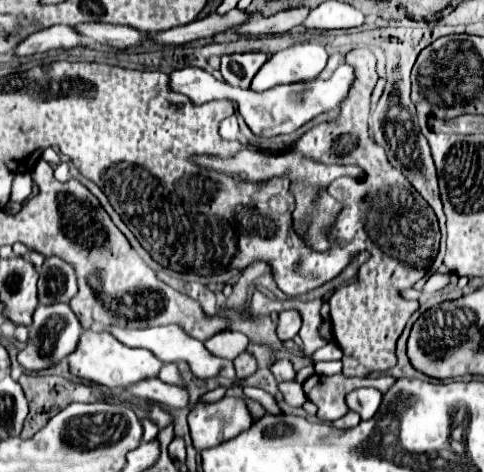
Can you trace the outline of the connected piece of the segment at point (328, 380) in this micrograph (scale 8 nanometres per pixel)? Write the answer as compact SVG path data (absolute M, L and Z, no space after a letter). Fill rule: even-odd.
M314 374L308 380L302 382L304 394L308 400L312 400L318 406L318 418L322 422L334 422L350 412L346 404L348 392L356 388L376 388L382 394L386 394L396 378L392 376L380 376L380 378L348 378L344 374L334 374L334 376L320 376Z

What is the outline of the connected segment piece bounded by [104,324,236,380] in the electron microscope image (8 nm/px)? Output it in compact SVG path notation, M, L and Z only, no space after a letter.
M170 324L170 326L158 326L158 328L140 328L140 330L132 330L132 328L120 328L120 326L106 326L106 332L110 332L116 340L120 340L126 346L134 346L134 348L146 348L150 350L158 360L162 362L180 362L186 360L192 368L192 372L198 378L214 378L214 376L224 376L234 380L236 378L236 370L234 370L234 362L226 360L226 358L218 358L212 352L206 350L206 346L196 340L190 338L180 326Z

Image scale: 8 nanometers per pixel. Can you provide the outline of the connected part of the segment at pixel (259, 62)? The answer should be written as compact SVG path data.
M248 52L248 54L230 54L222 56L222 76L230 86L238 88L248 88L256 72L264 66L268 60L266 54L262 52Z

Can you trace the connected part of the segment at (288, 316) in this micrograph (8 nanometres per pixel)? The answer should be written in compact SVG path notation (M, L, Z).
M290 310L290 312L282 312L280 314L280 322L276 326L276 334L278 338L284 342L284 340L292 340L300 330L300 316L298 312Z

